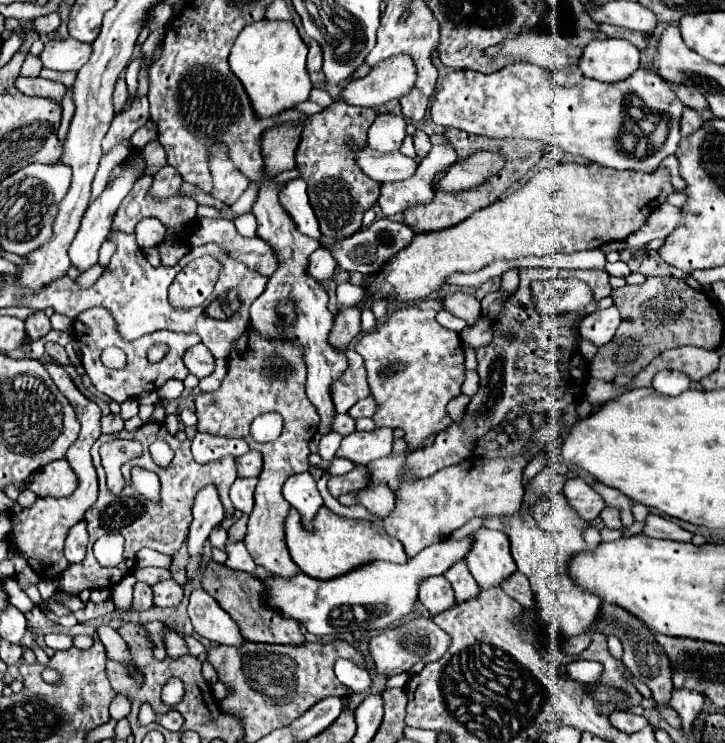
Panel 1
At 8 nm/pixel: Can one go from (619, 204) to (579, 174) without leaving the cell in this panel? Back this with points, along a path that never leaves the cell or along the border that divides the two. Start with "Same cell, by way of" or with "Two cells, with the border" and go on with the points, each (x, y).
Same cell, by way of (600, 192)

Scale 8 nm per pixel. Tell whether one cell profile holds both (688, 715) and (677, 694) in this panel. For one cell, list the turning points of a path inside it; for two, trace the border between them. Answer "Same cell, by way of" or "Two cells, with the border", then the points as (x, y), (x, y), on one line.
Same cell, by way of (688, 705)

